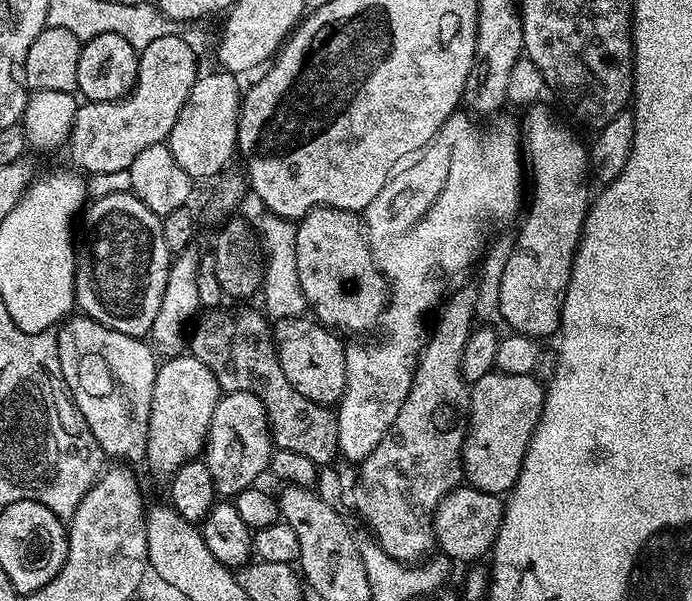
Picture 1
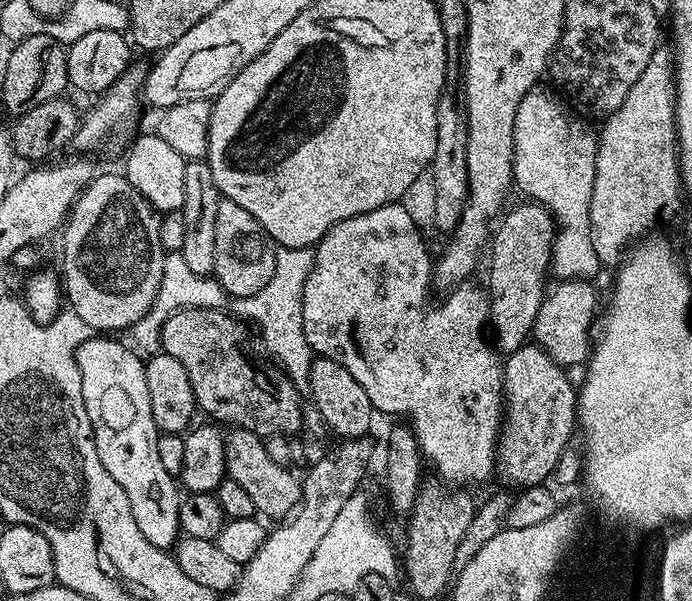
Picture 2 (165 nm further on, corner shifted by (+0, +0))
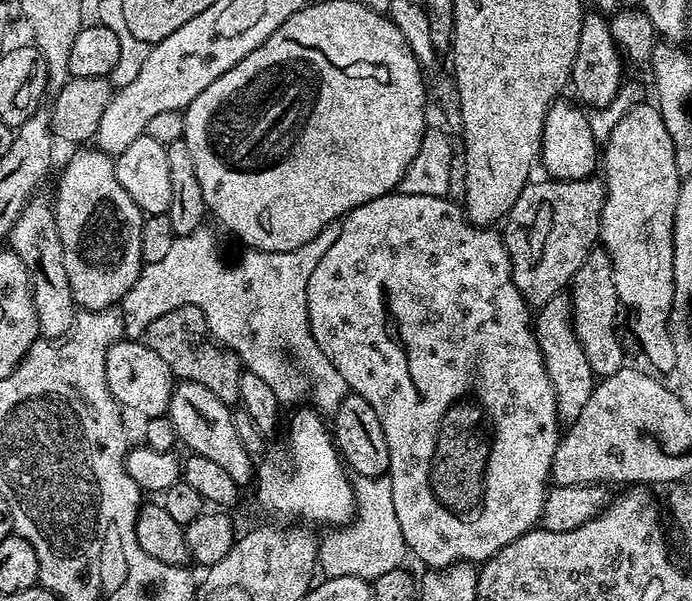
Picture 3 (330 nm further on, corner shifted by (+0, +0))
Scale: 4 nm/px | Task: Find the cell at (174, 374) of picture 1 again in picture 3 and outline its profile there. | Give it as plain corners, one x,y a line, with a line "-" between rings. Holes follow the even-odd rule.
123,339
106,354
106,382
121,409
137,412
140,418
163,416
170,406
174,377
170,366
154,352
151,343

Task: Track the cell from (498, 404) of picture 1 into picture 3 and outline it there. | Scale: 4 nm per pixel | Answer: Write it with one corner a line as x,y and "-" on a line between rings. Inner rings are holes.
567,291
554,294
554,298
550,298
550,302
543,304
535,313
534,327
546,374
550,374
550,382
554,386
556,408
560,411
561,421
573,422
581,414
591,392
595,390
598,377
586,358
576,325
572,323
571,295

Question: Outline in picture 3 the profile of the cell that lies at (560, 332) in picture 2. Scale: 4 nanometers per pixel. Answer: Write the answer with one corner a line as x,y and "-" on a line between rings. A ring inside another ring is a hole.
602,246
586,254
586,262
582,262
578,274
572,276
570,295
572,323
576,325
576,332
593,372
601,378
625,367
624,344
616,333
616,308
621,307
621,302
614,286
614,262
610,262
610,254

